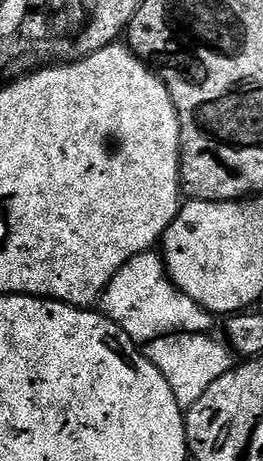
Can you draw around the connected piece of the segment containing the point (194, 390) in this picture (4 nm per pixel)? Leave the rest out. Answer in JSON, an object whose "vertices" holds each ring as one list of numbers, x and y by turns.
{"vertices":[[175,333,162,335,162,339,154,339,143,346,144,357,162,371,162,379,170,383,170,391,174,391,174,399,178,399,182,407,198,403,206,387,210,387,214,379,222,379,222,375,234,367,231,348,223,340,215,341,214,338,207,333]]}

